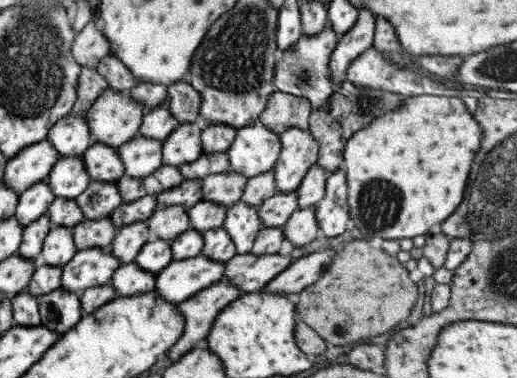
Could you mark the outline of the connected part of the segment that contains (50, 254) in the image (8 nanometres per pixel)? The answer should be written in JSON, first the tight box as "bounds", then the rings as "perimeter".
{"bounds":[40,226,76,267],"perimeter":[[[54,226],[48,230],[41,245],[40,255],[46,265],[63,267],[76,253],[71,229],[64,226]]]}

